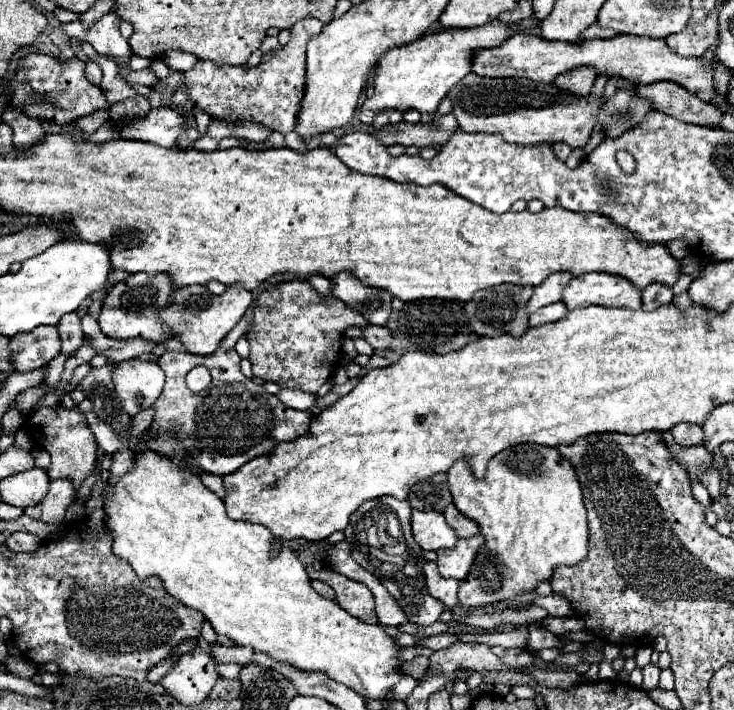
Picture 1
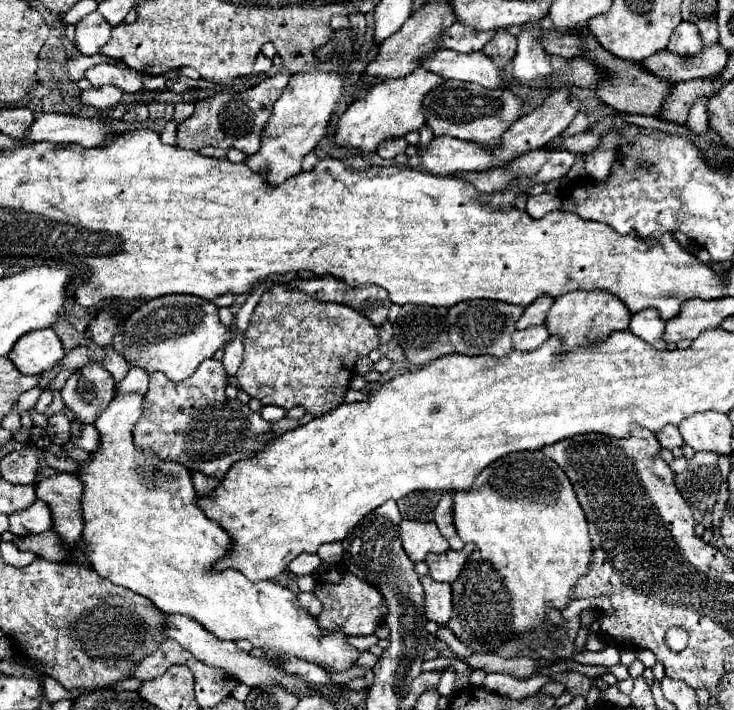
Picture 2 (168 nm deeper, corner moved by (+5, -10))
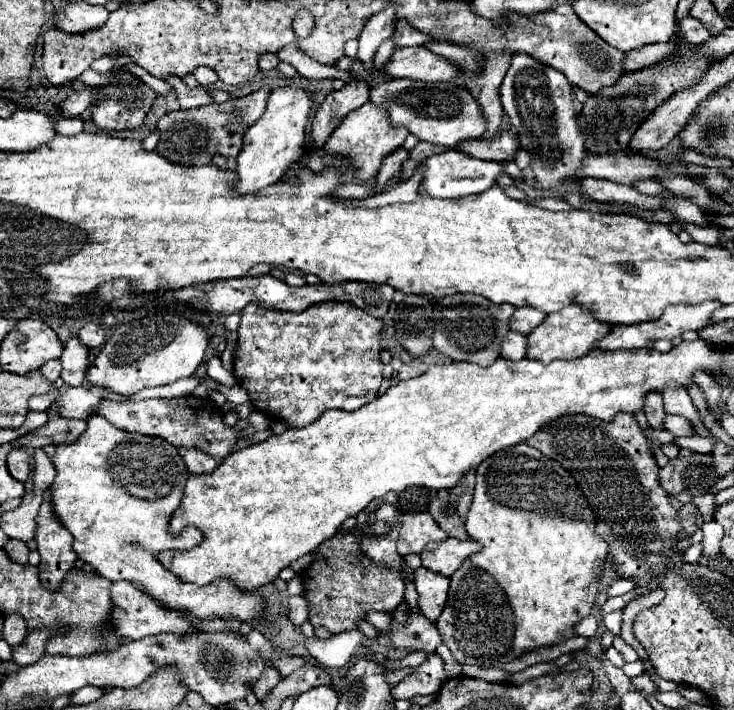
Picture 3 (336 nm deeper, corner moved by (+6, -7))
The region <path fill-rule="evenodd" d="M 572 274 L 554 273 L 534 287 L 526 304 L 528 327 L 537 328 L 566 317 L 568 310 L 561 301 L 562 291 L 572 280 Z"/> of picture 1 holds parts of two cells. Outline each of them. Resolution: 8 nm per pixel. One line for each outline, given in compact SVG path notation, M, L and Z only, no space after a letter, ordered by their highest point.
M554 273L535 286L532 297L526 304L527 314L531 315L543 306L561 301L562 291L572 280L572 277L572 274L569 273Z
M562 301L554 302L529 315L528 327L537 328L566 317L568 310Z

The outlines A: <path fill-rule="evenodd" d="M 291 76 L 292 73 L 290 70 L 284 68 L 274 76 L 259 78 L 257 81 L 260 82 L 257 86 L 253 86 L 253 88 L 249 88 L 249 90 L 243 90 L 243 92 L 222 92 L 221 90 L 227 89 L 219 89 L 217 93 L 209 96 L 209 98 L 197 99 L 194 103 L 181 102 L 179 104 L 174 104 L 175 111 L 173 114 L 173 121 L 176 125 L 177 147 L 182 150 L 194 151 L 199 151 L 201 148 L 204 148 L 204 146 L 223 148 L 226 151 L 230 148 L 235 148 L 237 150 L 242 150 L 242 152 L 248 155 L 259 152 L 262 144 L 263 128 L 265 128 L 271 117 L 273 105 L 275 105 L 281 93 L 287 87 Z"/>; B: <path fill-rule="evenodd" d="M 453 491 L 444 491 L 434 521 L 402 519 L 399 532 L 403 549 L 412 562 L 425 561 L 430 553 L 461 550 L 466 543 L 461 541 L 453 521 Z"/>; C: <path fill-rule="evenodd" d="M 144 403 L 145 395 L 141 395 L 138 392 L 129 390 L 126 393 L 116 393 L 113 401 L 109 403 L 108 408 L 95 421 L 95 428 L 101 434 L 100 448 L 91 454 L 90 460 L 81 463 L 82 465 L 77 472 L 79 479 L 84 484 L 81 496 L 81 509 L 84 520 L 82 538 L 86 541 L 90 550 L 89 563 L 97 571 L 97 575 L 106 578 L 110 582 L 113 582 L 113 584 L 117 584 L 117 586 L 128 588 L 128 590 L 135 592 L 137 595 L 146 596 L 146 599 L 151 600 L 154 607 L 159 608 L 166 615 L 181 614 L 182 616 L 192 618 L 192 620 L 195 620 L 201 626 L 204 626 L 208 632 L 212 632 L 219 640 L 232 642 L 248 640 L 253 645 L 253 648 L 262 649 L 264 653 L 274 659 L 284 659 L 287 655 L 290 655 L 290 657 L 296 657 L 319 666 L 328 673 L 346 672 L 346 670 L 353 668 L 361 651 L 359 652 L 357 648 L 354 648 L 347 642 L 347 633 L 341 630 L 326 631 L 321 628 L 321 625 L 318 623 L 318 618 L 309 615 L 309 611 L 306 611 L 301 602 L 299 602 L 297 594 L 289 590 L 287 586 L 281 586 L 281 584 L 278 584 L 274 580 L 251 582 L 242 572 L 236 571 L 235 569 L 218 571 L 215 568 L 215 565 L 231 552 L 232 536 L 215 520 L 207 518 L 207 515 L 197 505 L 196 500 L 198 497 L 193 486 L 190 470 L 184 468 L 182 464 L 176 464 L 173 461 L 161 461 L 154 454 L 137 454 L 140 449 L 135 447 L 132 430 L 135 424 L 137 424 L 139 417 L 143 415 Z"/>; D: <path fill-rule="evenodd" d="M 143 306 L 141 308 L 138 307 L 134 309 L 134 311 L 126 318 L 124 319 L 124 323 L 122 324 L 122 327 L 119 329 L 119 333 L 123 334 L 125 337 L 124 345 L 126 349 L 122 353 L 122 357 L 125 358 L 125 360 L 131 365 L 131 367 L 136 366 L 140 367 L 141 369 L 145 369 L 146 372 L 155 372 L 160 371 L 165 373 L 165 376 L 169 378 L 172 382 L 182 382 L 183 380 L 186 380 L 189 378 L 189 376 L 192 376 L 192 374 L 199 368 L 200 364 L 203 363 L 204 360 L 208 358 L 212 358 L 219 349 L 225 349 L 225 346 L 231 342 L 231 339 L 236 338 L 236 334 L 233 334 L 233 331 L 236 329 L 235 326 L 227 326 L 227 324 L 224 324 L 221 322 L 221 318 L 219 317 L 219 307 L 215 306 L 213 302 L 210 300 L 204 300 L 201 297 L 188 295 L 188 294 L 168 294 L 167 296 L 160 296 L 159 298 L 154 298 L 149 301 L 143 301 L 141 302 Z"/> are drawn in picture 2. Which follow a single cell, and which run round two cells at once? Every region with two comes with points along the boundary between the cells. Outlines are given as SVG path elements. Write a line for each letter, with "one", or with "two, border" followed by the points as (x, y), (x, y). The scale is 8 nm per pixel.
A: two, border (194, 103), (191, 115), (175, 124)
B: two, border (434, 520), (441, 534), (450, 548)
C: one
D: one

